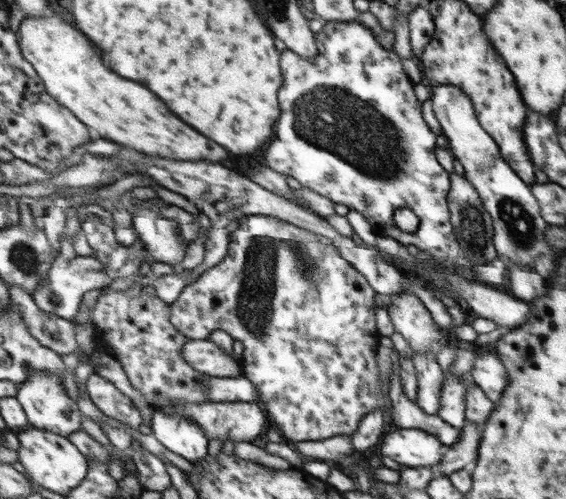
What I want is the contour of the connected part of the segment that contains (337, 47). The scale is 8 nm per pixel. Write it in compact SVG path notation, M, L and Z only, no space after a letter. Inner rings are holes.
M327 21L324 24L323 29L315 35L316 45L318 53L315 59L303 59L299 54L293 54L289 50L285 50L285 58L281 58L281 66L285 66L285 90L281 90L281 122L277 122L277 134L273 142L269 143L269 148L265 152L265 160L267 166L275 172L286 175L287 177L296 178L307 190L311 190L332 200L334 204L342 204L349 208L349 210L355 210L361 213L367 222L372 226L373 232L379 237L391 237L400 242L406 247L409 244L413 244L420 251L428 252L432 254L432 259L439 262L449 260L449 262L455 262L462 265L471 265L475 276L479 278L479 282L495 287L496 289L508 291L508 267L506 261L502 258L495 260L488 260L485 264L472 264L468 258L464 255L464 251L457 239L453 234L453 228L449 224L449 206L447 195L449 192L449 173L447 172L439 161L436 159L435 154L435 136L429 126L425 124L423 116L421 116L421 104L417 102L415 94L413 94L413 82L407 78L407 74L403 72L403 64L399 60L399 54L395 50L383 50L379 46L379 42L375 40L375 36L371 34L371 30L363 28L361 24L355 24L355 21ZM364 198L369 198L371 204L365 204ZM397 208L407 208L411 210L419 218L419 228L417 232L409 234L403 232L393 219L393 214Z

